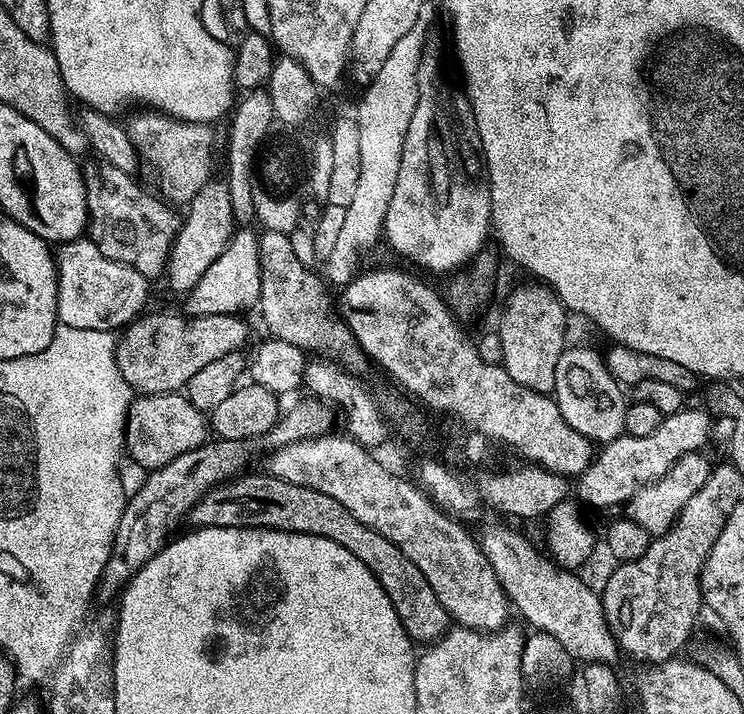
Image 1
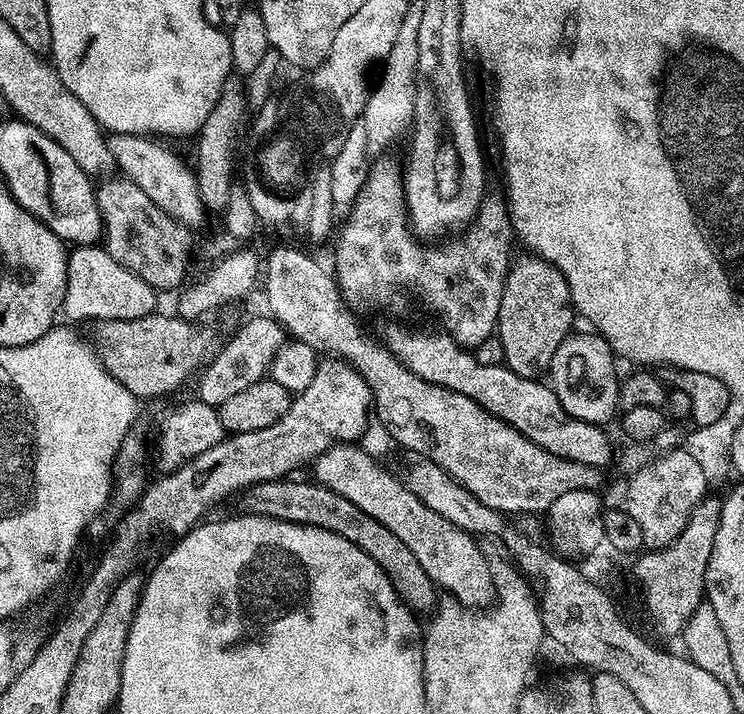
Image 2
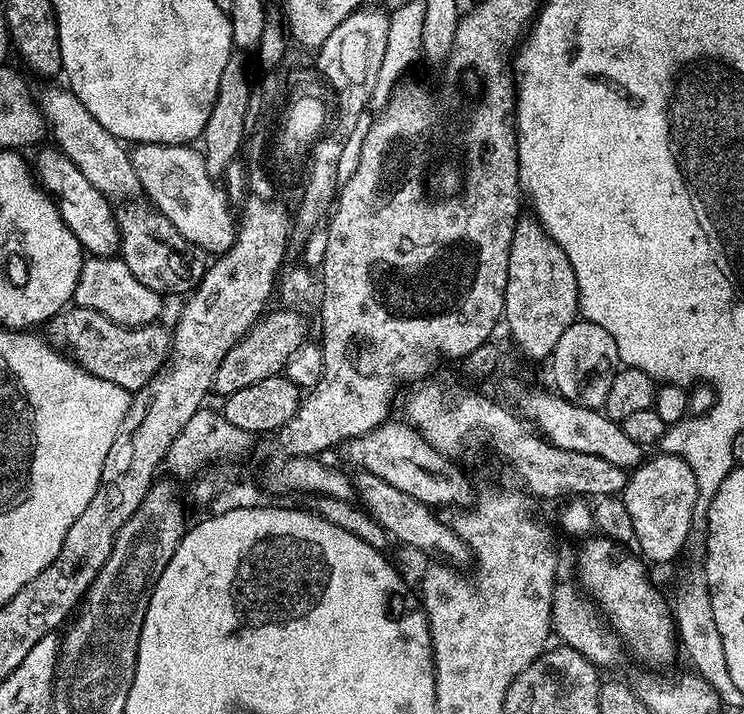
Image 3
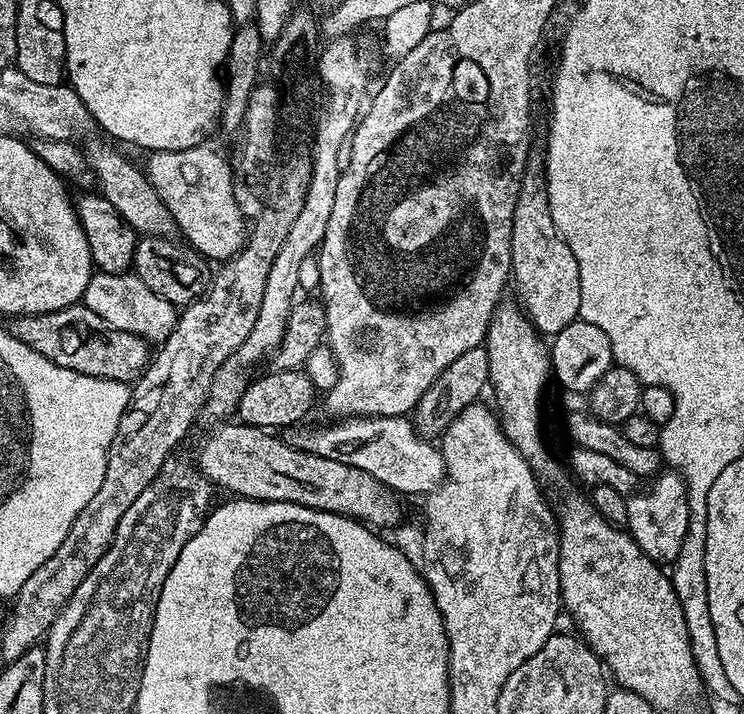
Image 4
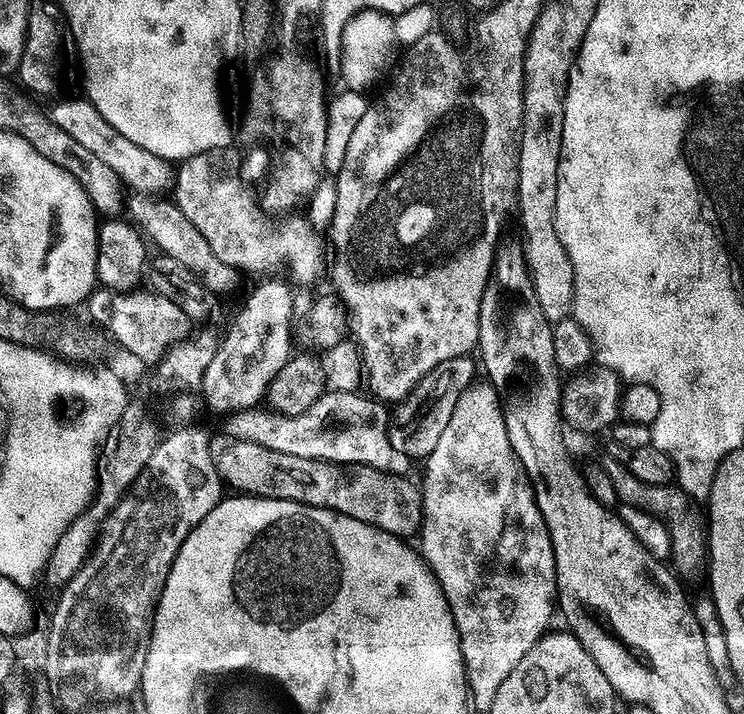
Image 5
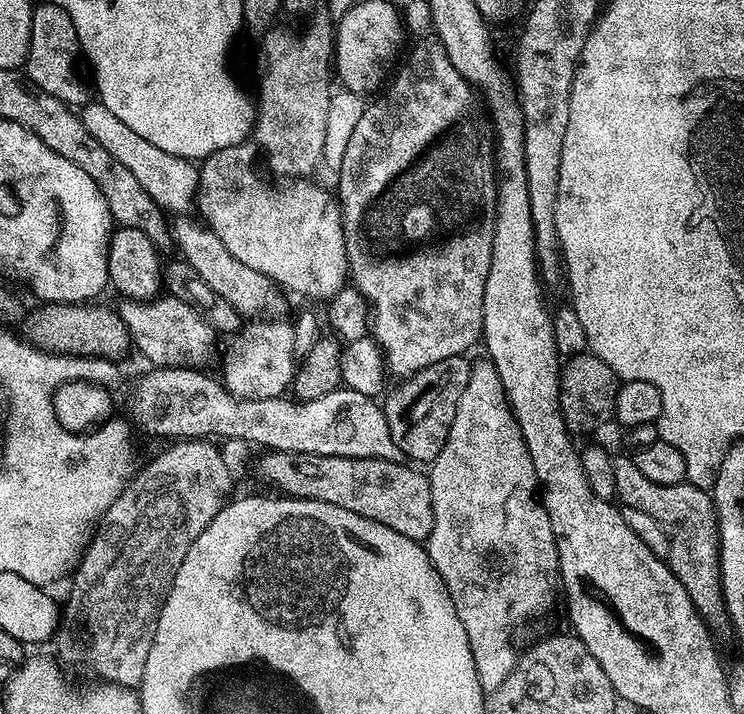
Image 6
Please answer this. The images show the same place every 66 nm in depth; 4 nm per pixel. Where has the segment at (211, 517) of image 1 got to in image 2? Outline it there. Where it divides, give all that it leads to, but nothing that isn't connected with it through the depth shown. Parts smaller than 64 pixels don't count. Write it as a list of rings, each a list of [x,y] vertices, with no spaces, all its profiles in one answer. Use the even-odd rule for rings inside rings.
[[[296,478],[267,480],[247,489],[242,496],[245,506],[248,507],[245,509],[254,516],[269,516],[275,520],[309,524],[322,530],[330,530],[334,534],[342,534],[346,542],[354,542],[358,550],[366,550],[366,554],[370,554],[370,558],[374,558],[374,562],[382,566],[394,590],[412,612],[431,613],[435,609],[438,603],[438,589],[426,574],[426,570],[422,570],[418,558],[414,558],[414,554],[407,548],[406,542],[401,542],[396,535],[390,534],[390,530],[386,530],[382,522],[374,522],[370,514],[358,510],[358,506],[354,506],[350,498],[342,498],[342,494],[334,494],[334,490],[315,482],[307,484],[304,480],[292,479]]]

